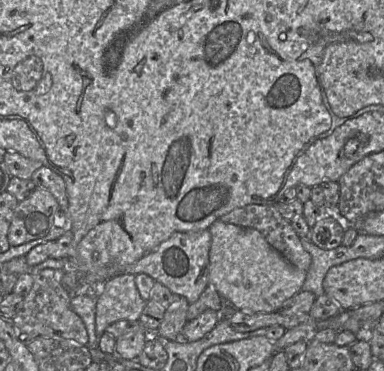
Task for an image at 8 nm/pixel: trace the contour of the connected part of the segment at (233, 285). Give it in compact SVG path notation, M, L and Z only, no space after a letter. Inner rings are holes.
M216 220L209 227L209 284L243 313L272 313L302 290L307 272L291 265L257 230Z

